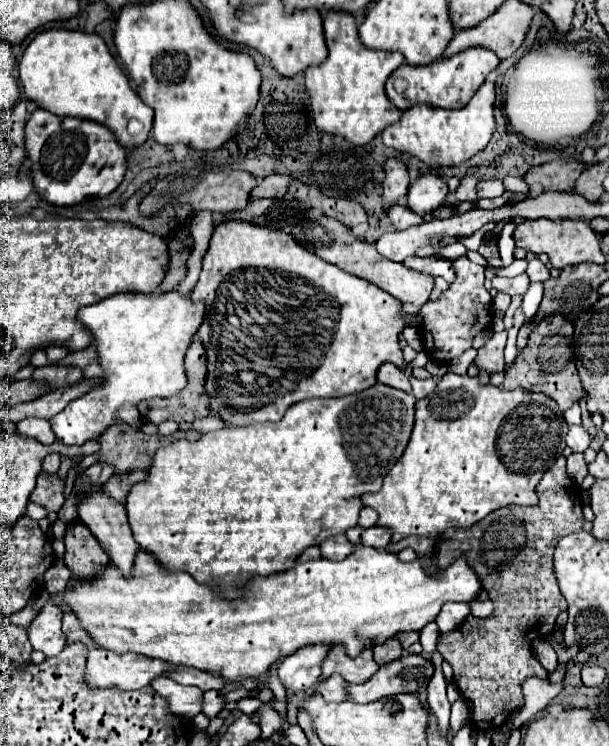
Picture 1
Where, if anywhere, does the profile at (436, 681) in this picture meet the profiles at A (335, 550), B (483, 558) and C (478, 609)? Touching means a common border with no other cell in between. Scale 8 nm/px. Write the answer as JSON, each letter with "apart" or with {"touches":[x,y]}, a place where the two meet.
{"A":"apart","B":{"touches":[440,653]},"C":"apart"}

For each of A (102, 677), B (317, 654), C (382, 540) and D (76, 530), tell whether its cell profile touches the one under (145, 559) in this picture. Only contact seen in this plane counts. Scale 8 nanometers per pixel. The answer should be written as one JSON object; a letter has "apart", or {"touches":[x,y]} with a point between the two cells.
{"A":{"touches":[136,653]},"B":{"touches":[307,646]},"C":{"touches":[372,546]},"D":{"touches":[92,576]}}

